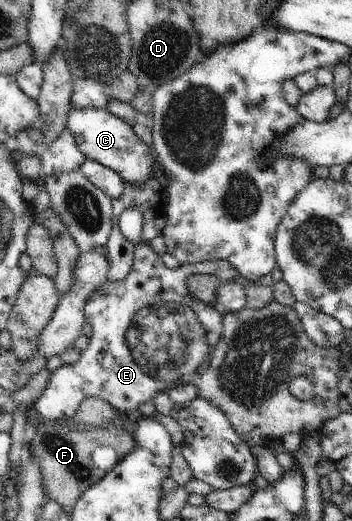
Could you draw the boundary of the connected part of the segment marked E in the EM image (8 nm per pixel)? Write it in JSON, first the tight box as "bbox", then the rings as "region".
{"bbox":[32,207,240,421],"region":[[[135,207],[123,211],[119,218],[119,227],[128,242],[134,244],[133,262],[129,273],[121,281],[107,278],[86,303],[84,316],[92,325],[88,347],[81,352],[78,362],[64,365],[51,373],[47,387],[32,406],[36,418],[68,421],[88,397],[103,398],[124,414],[127,410],[138,409],[141,403],[152,400],[155,394],[167,391],[173,384],[195,382],[203,373],[205,363],[211,358],[212,351],[220,340],[223,315],[215,306],[196,300],[189,294],[187,278],[194,273],[200,273],[215,276],[222,282],[240,280],[237,270],[225,260],[188,263],[175,269],[166,267],[162,263],[162,257],[154,252],[150,244],[141,240],[143,214]]]}

